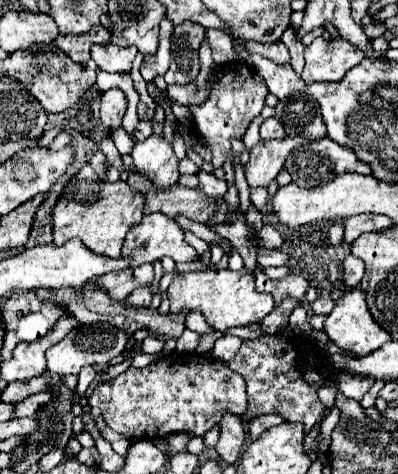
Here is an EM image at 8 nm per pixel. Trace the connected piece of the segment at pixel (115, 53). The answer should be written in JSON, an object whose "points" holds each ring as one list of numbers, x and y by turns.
{"points":[[116,44,92,46,92,60,106,72,130,72,136,48,120,48]]}

